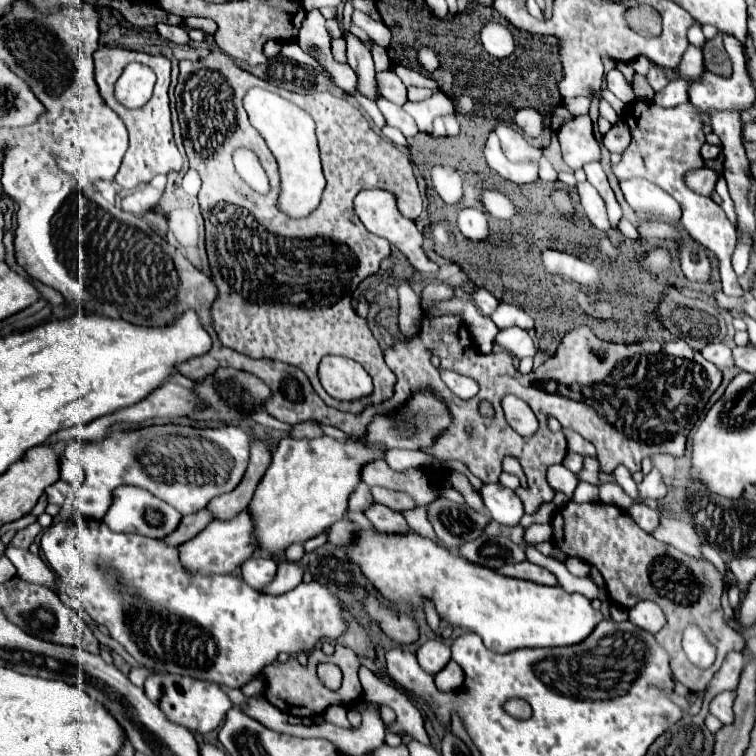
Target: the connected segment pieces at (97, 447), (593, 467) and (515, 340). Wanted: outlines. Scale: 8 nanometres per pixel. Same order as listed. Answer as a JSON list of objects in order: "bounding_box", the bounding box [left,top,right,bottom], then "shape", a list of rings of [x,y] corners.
[{"bounding_box":[66,424,250,518],"shape":[[[164,424],[140,430],[116,430],[106,434],[100,442],[80,444],[78,440],[70,440],[66,448],[80,452],[78,458],[86,478],[76,490],[74,508],[88,518],[102,518],[110,506],[112,490],[122,484],[152,492],[180,514],[194,514],[214,496],[230,492],[240,484],[250,454],[248,434],[232,424],[218,428]]]},{"bounding_box":[578,456,600,484],"shape":[[[590,456],[590,458],[584,458],[584,470],[578,476],[580,476],[580,480],[598,484],[598,472],[600,472],[600,464],[598,464],[596,456]]]},{"bounding_box":[494,328,536,358],"shape":[[[506,328],[506,330],[500,330],[496,334],[496,340],[494,340],[502,350],[506,350],[508,354],[516,356],[516,358],[524,358],[524,356],[534,356],[536,348],[532,344],[532,338],[528,336],[526,330],[520,330],[520,328]]]}]

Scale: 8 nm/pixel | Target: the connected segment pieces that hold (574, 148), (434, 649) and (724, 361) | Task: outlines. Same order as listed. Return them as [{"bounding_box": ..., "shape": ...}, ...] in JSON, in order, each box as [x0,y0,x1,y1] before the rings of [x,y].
[{"bounding_box":[554,114,600,170],"shape":[[[588,114],[564,120],[554,136],[562,148],[564,162],[572,170],[582,168],[586,162],[600,160],[600,148],[594,140],[592,120]]]},{"bounding_box":[416,640,450,674],"shape":[[[428,640],[418,648],[416,656],[428,674],[438,674],[450,660],[450,646],[438,640]]]},{"bounding_box":[702,342,734,368],"shape":[[[714,342],[714,344],[708,344],[704,350],[702,350],[702,356],[710,362],[714,362],[718,368],[732,368],[734,366],[734,358],[732,358],[732,350],[722,344],[722,342]]]}]

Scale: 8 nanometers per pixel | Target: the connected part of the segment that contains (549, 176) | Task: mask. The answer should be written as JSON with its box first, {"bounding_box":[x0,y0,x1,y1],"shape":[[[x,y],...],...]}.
{"bounding_box":[539,156,558,182],"shape":[[[542,156],[539,162],[540,167],[540,178],[542,180],[548,180],[548,182],[556,182],[556,178],[558,178],[558,172],[552,168],[552,164],[548,162],[548,158],[546,156]]]}

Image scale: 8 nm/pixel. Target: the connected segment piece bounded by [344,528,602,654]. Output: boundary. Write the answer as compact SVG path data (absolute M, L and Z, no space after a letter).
M360 528L354 540L344 546L344 552L348 562L362 570L390 606L406 604L410 608L422 608L430 600L442 620L478 634L490 650L500 654L518 648L576 644L602 620L600 610L594 610L582 594L568 594L560 586L510 578L476 562L466 562L460 554L438 546L412 528L404 534Z

